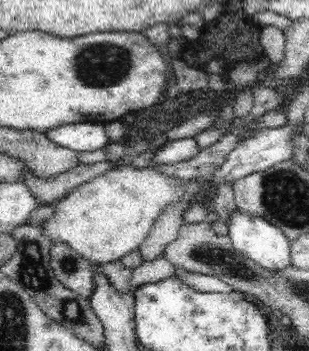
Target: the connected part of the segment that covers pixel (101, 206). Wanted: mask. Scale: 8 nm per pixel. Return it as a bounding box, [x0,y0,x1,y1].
[42,165,182,265]

